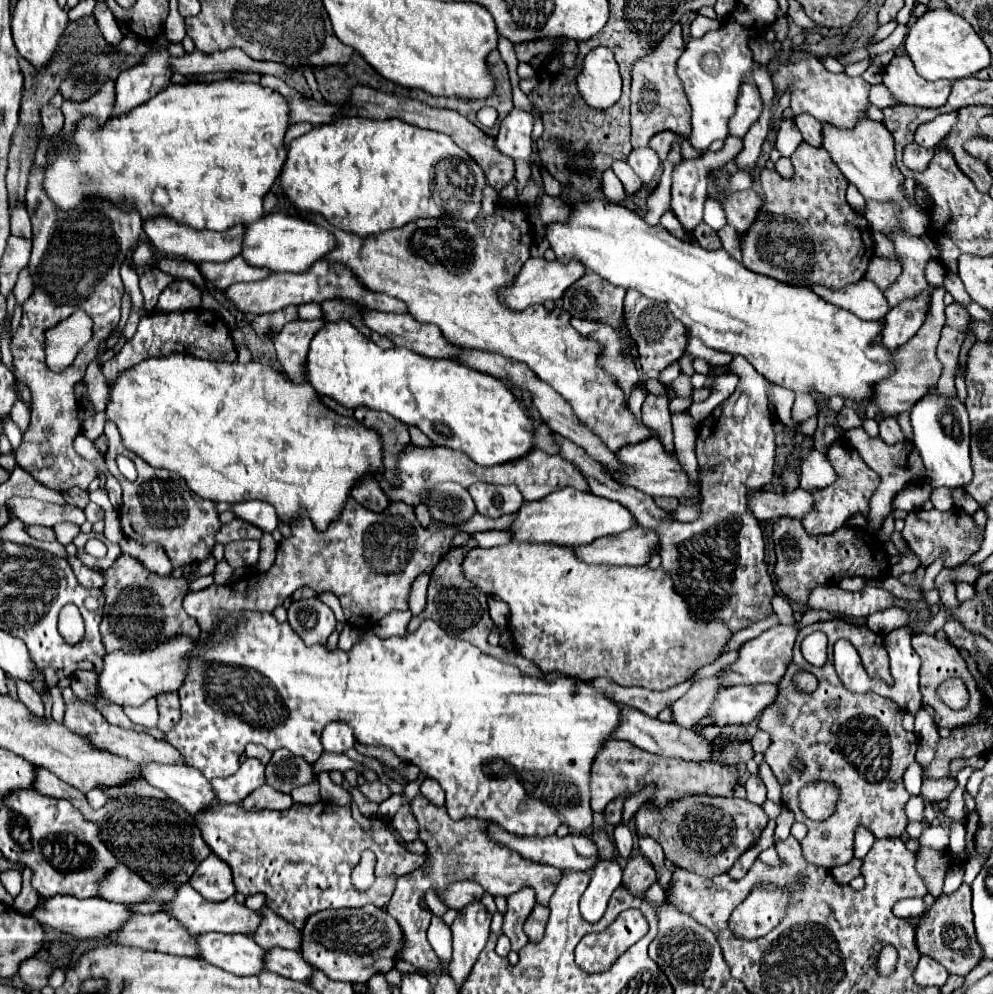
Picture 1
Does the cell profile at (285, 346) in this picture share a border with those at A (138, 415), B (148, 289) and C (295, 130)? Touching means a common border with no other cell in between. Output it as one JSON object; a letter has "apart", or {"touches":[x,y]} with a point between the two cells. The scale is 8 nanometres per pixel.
{"A":{"touches":[294,381]},"B":"apart","C":"apart"}

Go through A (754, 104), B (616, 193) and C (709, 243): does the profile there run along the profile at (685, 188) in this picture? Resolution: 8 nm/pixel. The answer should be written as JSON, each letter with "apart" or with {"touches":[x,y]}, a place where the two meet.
{"A":{"touches":[735,136]},"B":"apart","C":{"touches":[695,227]}}

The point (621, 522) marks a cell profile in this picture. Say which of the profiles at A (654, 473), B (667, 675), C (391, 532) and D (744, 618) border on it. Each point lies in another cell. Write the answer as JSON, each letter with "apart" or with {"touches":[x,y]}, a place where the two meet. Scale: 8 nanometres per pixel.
{"A":"apart","B":{"touches":[541,543]},"C":{"touches":[514,521]},"D":{"touches":[619,503]}}

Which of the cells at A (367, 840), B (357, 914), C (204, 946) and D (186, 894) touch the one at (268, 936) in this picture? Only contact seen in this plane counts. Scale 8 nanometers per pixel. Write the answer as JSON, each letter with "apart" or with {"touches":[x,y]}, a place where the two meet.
{"A":{"touches":[282,917]},"B":{"touches":[300,940]},"C":{"touches":[255,942]},"D":{"touches":[259,923]}}

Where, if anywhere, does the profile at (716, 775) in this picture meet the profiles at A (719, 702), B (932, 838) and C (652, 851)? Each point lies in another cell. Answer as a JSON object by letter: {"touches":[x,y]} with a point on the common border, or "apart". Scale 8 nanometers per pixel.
{"A":"apart","B":"apart","C":"apart"}

